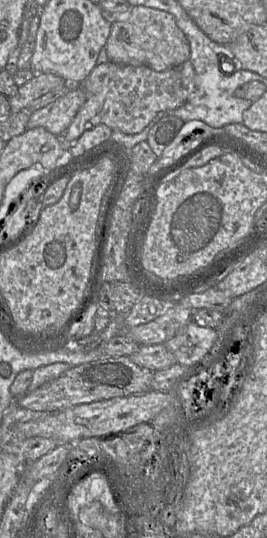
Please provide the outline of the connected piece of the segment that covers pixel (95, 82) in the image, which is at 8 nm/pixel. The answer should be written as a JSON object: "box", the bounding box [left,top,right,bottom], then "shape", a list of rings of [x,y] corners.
{"box":[61,60,195,150],"shape":[[[190,60],[157,72],[145,65],[123,65],[108,61],[97,64],[81,84],[86,101],[61,137],[63,150],[69,148],[87,130],[105,124],[112,130],[137,134],[146,128],[160,112],[181,107],[195,91],[195,70]]]}

